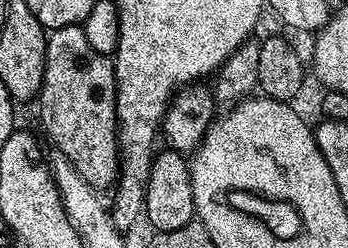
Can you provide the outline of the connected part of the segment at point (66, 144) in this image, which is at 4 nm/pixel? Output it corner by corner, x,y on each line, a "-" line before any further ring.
83,25
63,26
48,34
48,47
46,48
46,64
44,65
44,84
40,88
38,103
40,102
40,118
44,121
44,130
52,137
52,142
56,145
55,149
66,156
77,173
80,174
84,182
88,182
93,188
100,186
111,187
117,181
118,171
120,169
120,139
118,137
118,119
116,116
116,67
113,59
102,52
94,52
90,48
90,40
86,40
86,32

